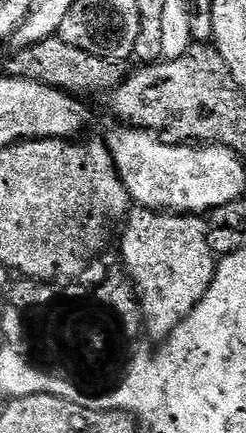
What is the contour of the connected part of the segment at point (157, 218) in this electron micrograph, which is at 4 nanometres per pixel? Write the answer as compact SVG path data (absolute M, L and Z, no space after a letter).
M135 206L124 220L124 226L120 231L120 239L122 235L122 259L124 261L122 263L124 264L125 271L129 275L130 282L133 283L137 291L138 300L142 305L142 315L145 319L145 334L147 336L150 334L151 337L154 338L154 341L161 341L168 338L172 333L172 329L176 329L176 325L180 325L180 321L184 321L184 317L188 317L188 313L192 313L192 309L196 309L196 305L200 305L204 293L208 293L208 285L212 285L216 256L212 245L208 245L208 229L206 228L206 224L207 220L197 215L179 215L177 213L167 213L164 211L151 211L148 207L139 206Z

